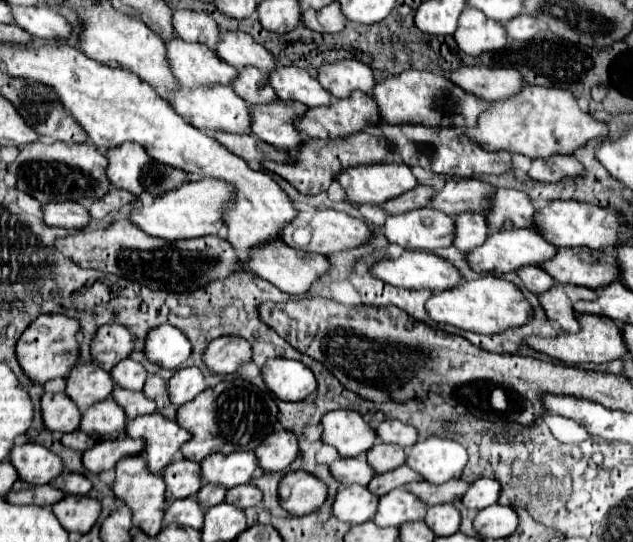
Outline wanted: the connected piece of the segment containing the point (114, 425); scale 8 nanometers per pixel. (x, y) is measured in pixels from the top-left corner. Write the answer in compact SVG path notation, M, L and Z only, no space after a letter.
M107 397L105 401L91 405L83 413L79 429L85 429L85 433L93 433L93 437L97 439L119 439L125 437L125 425L127 415L123 407L117 405L113 397Z

